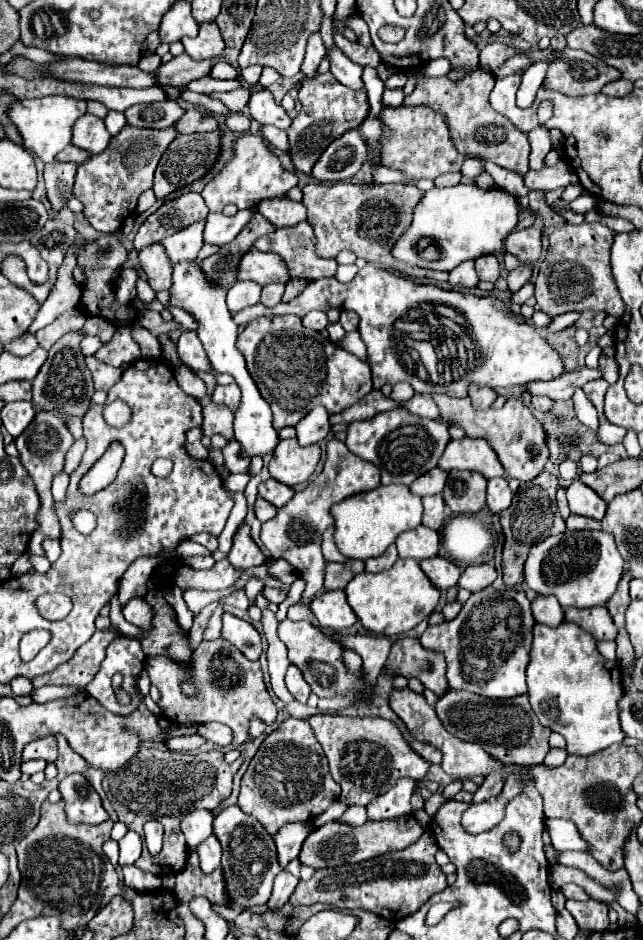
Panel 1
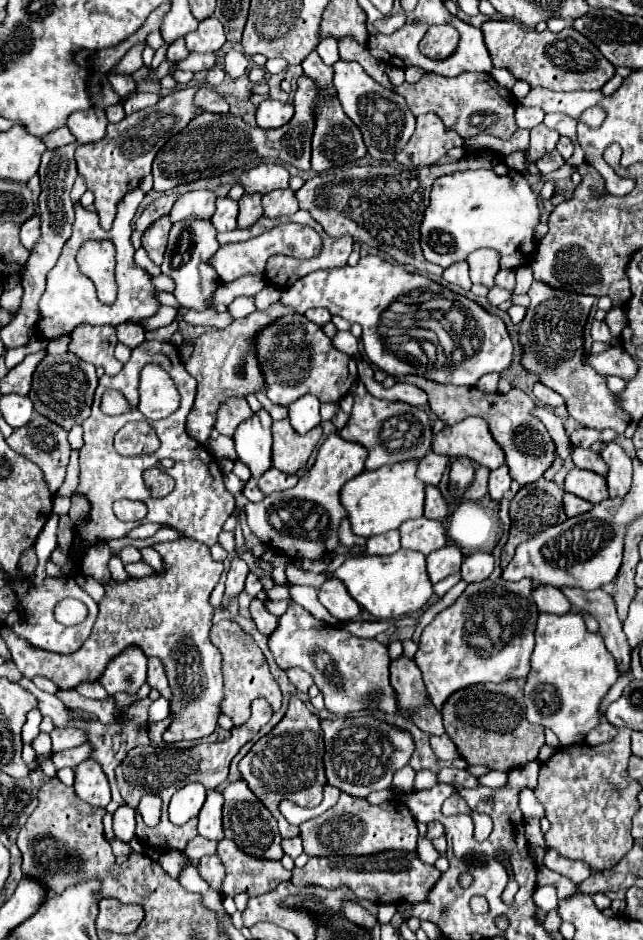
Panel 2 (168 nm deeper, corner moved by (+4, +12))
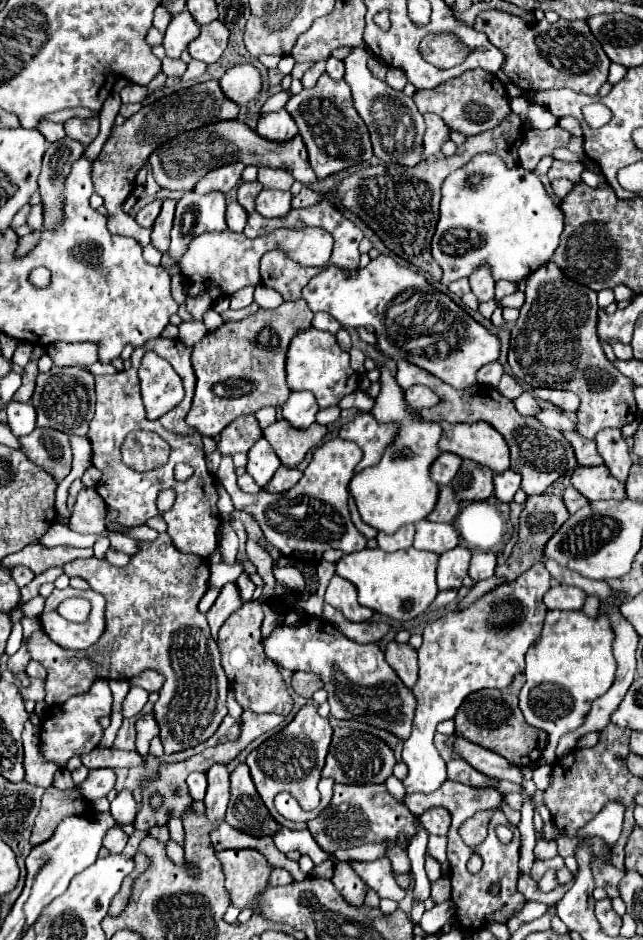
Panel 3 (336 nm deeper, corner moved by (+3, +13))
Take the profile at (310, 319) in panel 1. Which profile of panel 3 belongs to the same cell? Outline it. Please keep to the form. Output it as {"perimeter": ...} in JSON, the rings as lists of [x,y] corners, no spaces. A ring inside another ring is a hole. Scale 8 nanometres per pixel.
{"perimeter":[[[316,312],[314,314],[314,320],[312,320],[312,326],[318,328],[318,330],[326,330],[326,332],[332,332],[336,334],[342,326],[336,318],[332,318],[328,312]]]}

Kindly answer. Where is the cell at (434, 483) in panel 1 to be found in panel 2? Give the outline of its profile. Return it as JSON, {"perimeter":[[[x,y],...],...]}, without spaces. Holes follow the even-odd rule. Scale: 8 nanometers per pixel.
{"perimeter":[[[429,451],[429,453],[421,459],[421,463],[419,463],[417,477],[419,477],[423,483],[427,483],[427,485],[439,485],[447,463],[449,463],[449,457],[447,457],[447,455],[439,455],[439,453]]]}

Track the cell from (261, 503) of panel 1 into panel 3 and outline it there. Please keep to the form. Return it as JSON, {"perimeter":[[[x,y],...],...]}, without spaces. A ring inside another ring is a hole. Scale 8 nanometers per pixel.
{"perimeter":[[[244,474],[238,478],[238,486],[244,490],[244,492],[250,492],[250,494],[258,494],[262,488],[254,482],[254,478],[250,474]]]}

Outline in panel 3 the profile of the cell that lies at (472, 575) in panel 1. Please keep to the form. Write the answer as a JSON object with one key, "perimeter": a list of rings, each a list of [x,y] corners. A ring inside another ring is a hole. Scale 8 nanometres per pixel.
{"perimeter":[[[474,552],[468,574],[474,582],[478,582],[490,578],[494,574],[494,568],[496,568],[496,556],[492,552]]]}

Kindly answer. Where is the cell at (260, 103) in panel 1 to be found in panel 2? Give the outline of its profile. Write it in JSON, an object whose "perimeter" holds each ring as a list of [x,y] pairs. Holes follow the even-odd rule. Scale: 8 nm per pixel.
{"perimeter":[[[267,99],[257,109],[257,127],[261,129],[277,129],[289,123],[293,117],[293,107],[281,101]]]}

